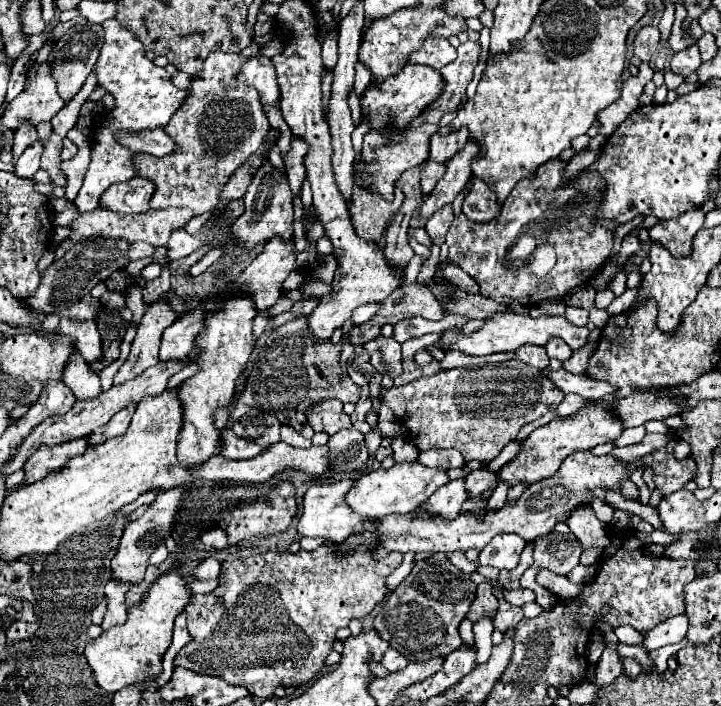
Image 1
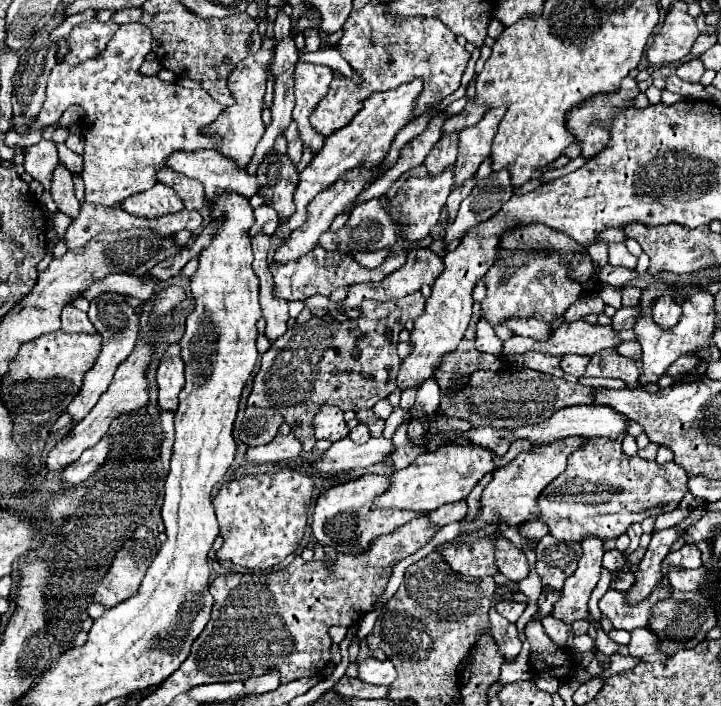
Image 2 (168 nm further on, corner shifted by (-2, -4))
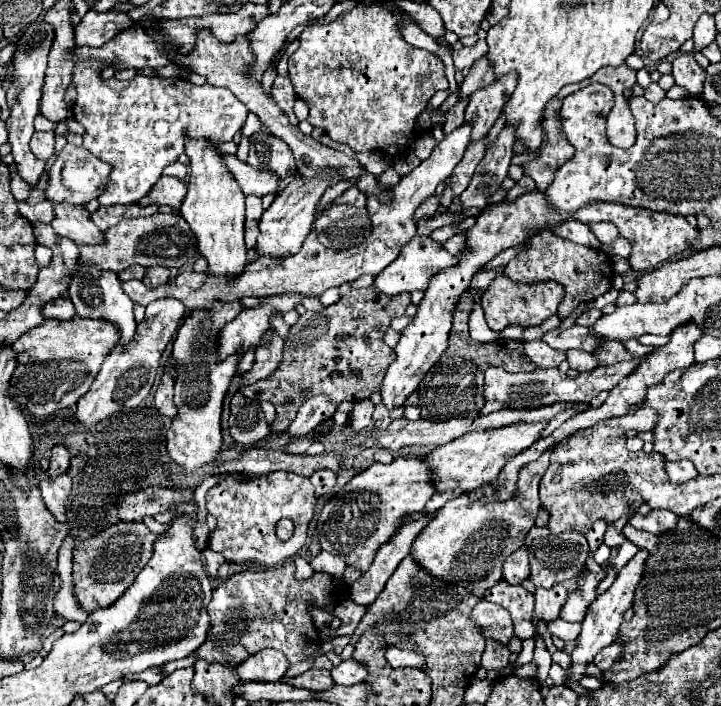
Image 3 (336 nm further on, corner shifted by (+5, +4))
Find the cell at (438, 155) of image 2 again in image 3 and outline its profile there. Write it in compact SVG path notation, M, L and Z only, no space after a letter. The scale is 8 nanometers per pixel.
M460 100L454 108L450 108L448 112L446 112L446 120L444 120L444 124L442 124L442 132L444 132L444 136L448 136L450 132L454 132L456 128L460 128L462 124L464 124L464 110L466 110L466 100Z

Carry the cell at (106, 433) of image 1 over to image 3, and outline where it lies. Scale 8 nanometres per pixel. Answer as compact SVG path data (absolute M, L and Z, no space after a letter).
M62 474L58 478L46 478L40 482L42 500L58 522L66 520L64 512L66 512L66 500L70 496L70 486L72 486L72 482L66 480L66 474Z

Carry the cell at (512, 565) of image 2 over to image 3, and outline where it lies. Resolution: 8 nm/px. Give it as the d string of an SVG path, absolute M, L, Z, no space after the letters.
M518 548L516 552L512 552L502 566L504 572L504 580L510 584L520 584L528 574L530 574L530 566L528 566L528 550L526 548Z

